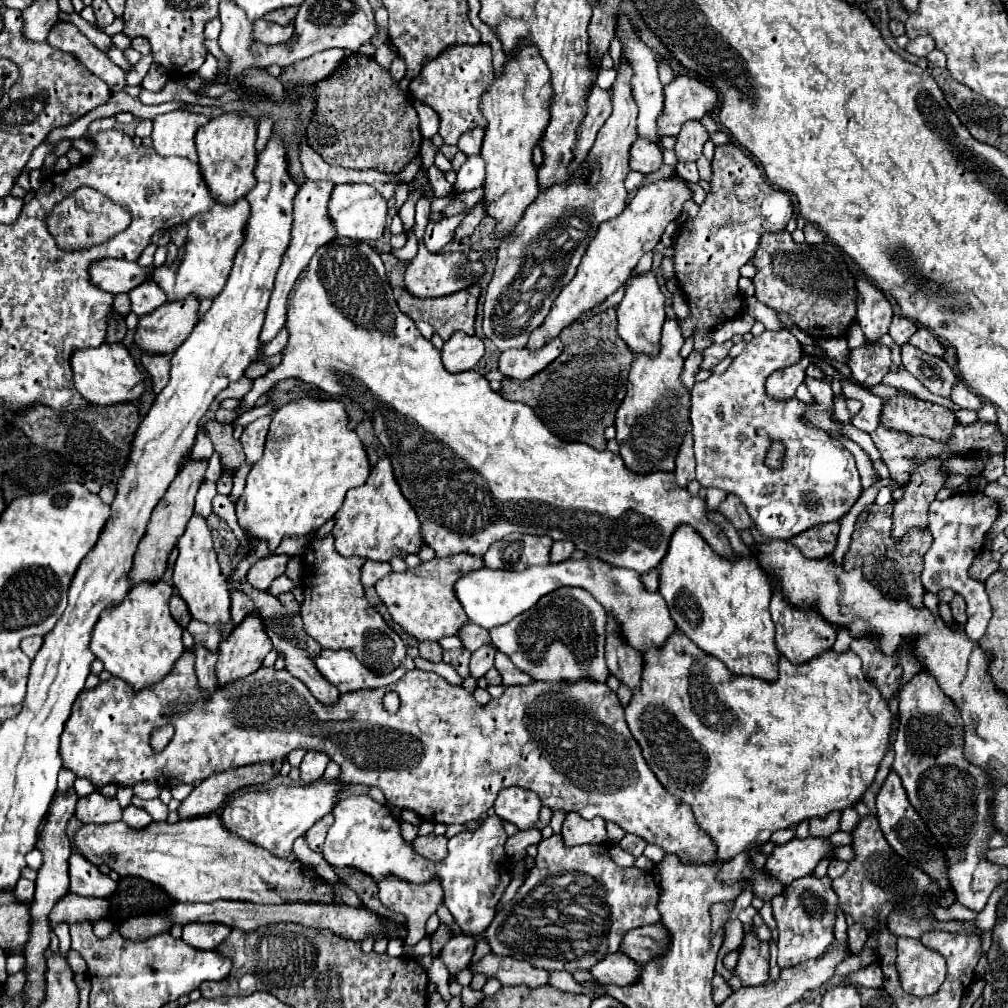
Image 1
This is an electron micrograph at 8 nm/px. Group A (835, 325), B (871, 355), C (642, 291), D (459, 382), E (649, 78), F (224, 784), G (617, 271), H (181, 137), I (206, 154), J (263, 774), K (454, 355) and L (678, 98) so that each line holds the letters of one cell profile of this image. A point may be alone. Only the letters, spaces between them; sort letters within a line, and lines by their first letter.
A
B
C
D
E
F J
G
H
I
K
L

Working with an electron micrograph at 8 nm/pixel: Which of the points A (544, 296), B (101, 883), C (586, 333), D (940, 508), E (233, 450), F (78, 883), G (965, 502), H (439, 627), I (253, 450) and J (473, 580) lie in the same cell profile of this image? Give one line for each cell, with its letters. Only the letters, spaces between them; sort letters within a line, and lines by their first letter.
A
B F
C
D G
E
H
I
J

